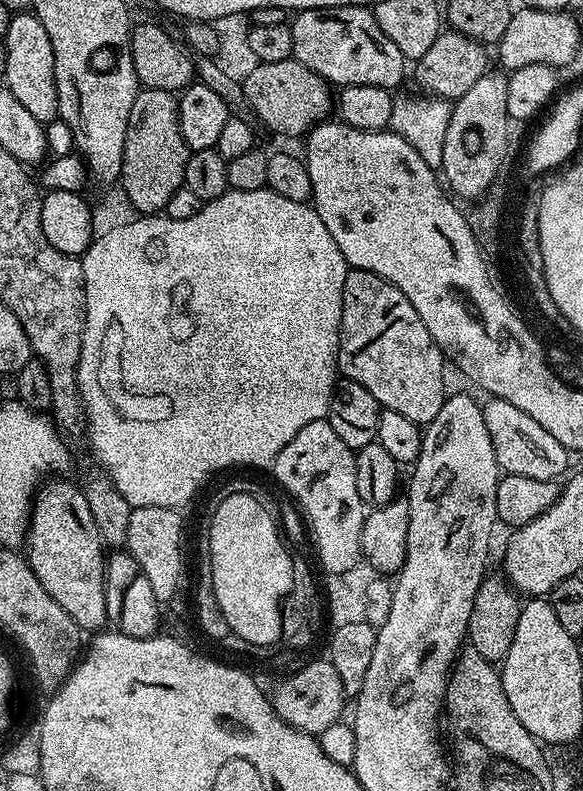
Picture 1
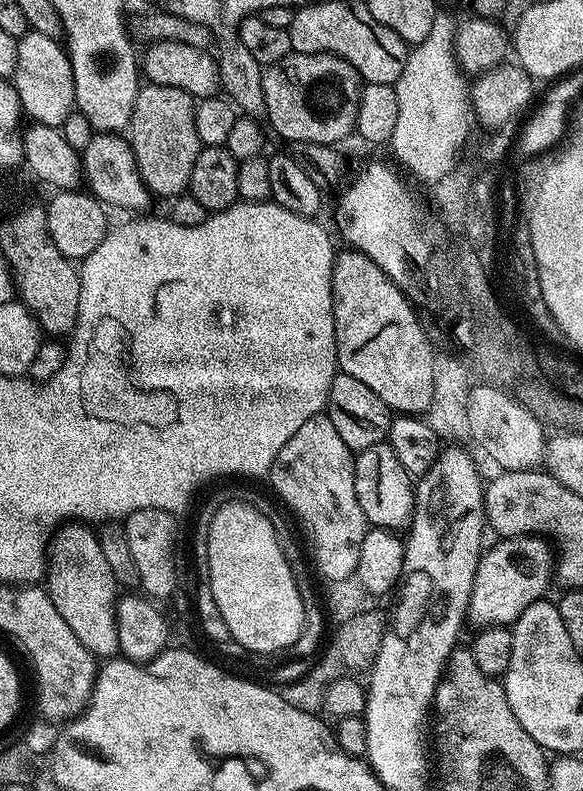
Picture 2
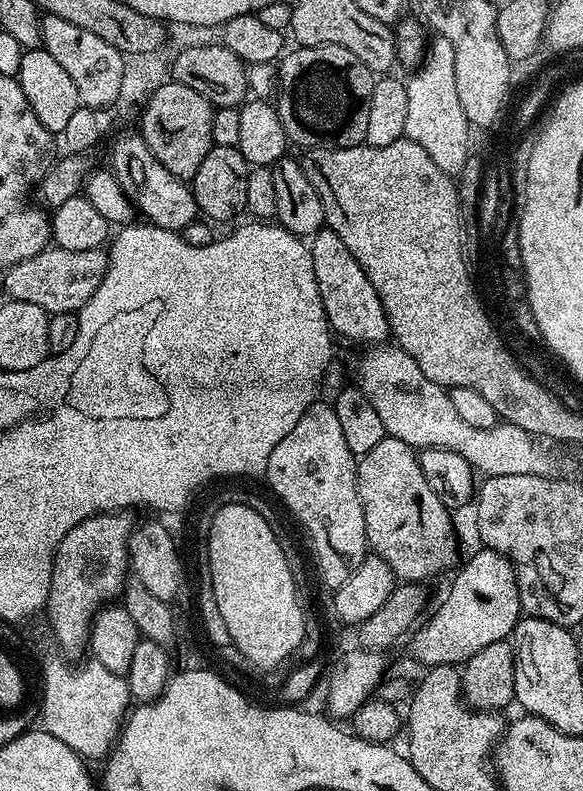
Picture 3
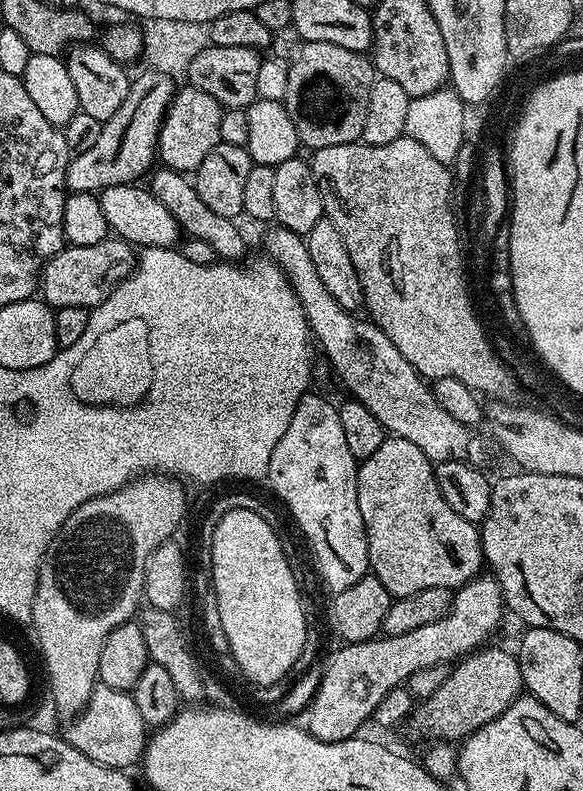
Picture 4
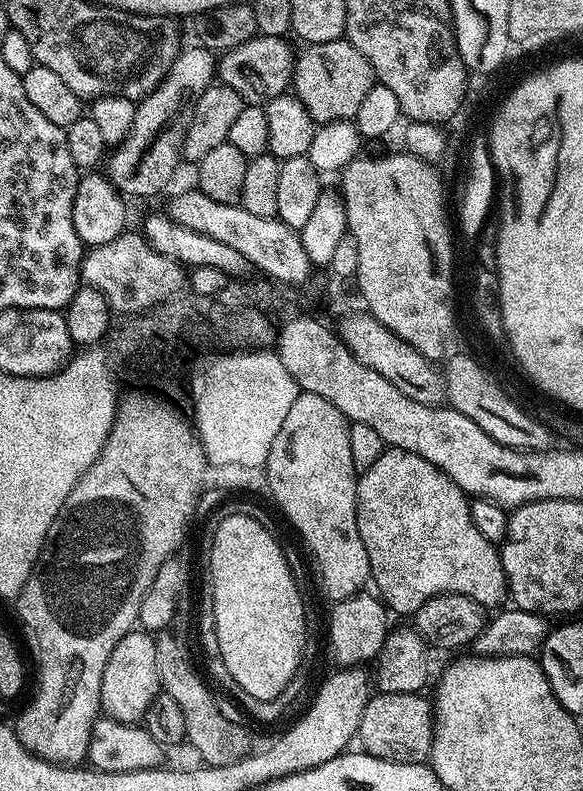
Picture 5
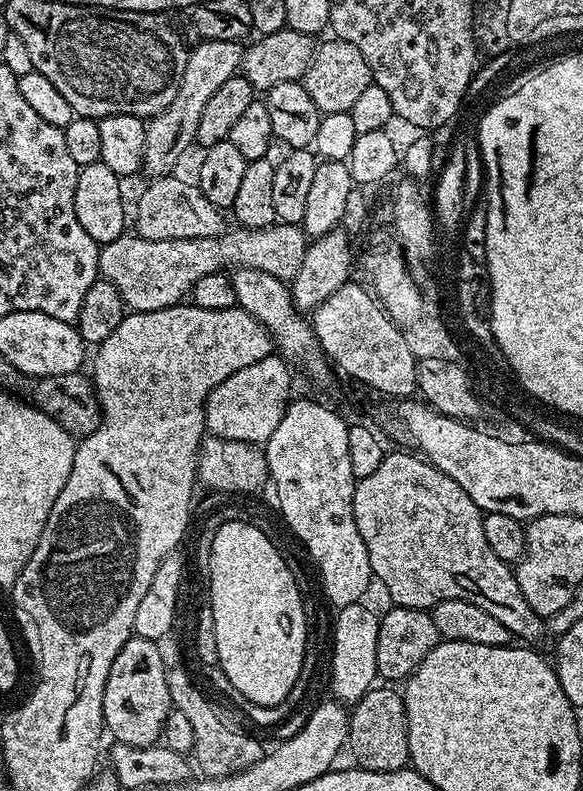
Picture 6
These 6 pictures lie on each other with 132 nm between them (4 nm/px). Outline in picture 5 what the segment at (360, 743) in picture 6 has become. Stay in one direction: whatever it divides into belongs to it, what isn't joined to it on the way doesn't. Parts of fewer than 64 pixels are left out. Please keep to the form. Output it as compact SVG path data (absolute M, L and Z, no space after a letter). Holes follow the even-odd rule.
M382 691L369 696L358 733L359 743L364 743L361 744L363 751L390 762L425 763L432 755L432 743L438 727L433 701L426 697L419 692L386 694Z

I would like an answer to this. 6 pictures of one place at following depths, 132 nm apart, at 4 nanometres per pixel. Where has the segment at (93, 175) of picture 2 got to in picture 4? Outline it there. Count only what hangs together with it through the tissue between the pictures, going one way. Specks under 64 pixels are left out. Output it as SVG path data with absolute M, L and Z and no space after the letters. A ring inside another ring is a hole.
M160 166L151 173L151 180L151 192L158 198L158 202L162 202L162 206L166 206L166 210L170 210L170 214L174 214L180 224L181 233L187 234L193 240L210 242L221 261L240 262L245 259L244 251L248 244L240 233L239 223L230 218L222 218L222 214L214 214L214 210L210 210L210 206L206 206L206 202L198 198L195 183L185 173Z

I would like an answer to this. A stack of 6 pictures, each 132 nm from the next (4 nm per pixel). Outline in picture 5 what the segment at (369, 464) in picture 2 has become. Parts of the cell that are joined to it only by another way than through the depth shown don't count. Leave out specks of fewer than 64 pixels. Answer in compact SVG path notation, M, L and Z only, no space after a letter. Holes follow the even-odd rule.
M401 448L384 451L370 470L359 473L356 517L358 534L362 534L366 546L366 558L370 558L371 583L376 583L375 591L389 613L411 617L427 600L447 592L462 594L481 606L505 599L504 571L497 545L488 541L482 530L474 526L466 493L445 472L426 462L426 458L418 458L418 454L410 454Z

